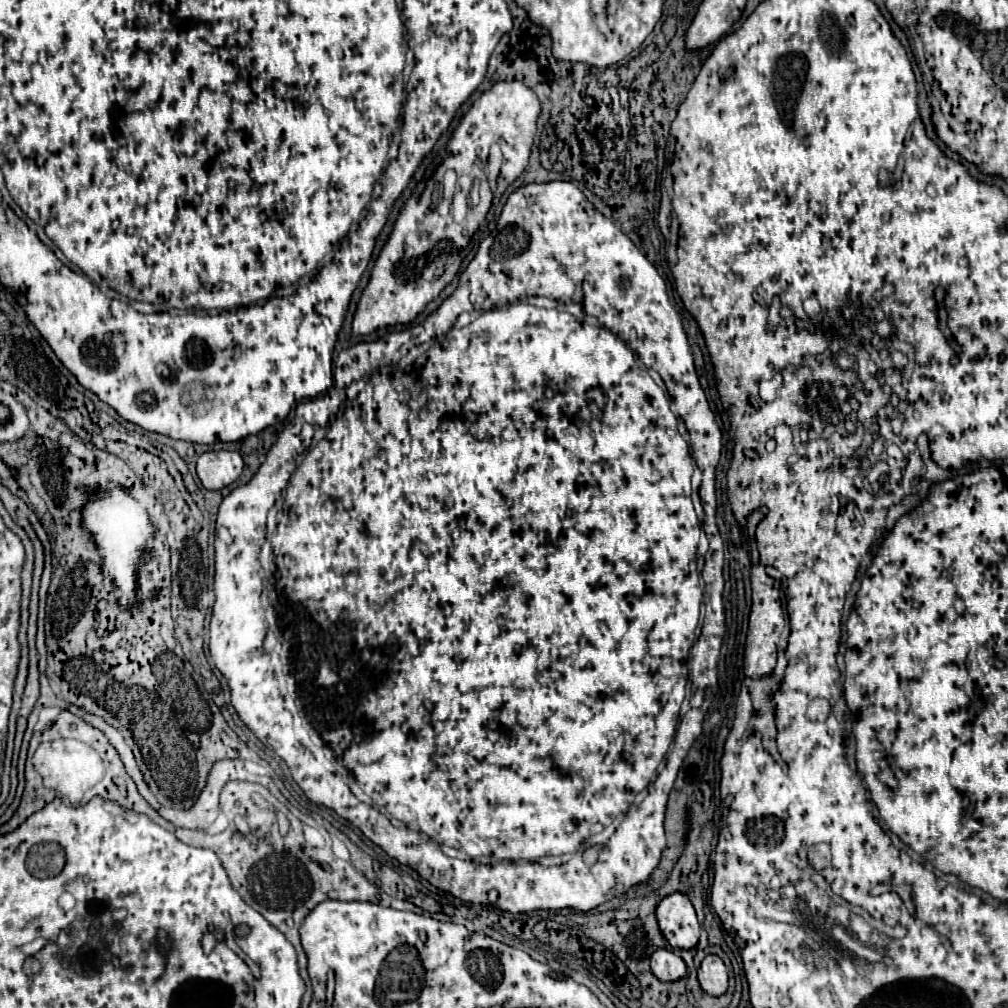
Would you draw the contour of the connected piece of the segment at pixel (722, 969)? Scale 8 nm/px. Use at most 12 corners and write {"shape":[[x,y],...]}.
{"shape":[[717,955],[699,967],[699,983],[707,995],[727,991],[727,967]]}

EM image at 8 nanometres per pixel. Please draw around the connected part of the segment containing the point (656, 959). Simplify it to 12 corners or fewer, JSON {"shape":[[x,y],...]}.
{"shape":[[667,949],[651,955],[651,971],[659,981],[685,977],[685,961]]}

